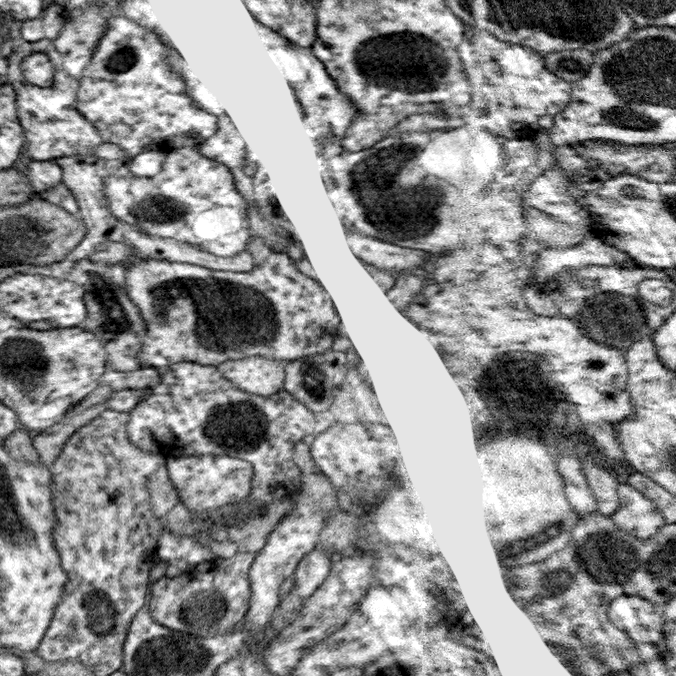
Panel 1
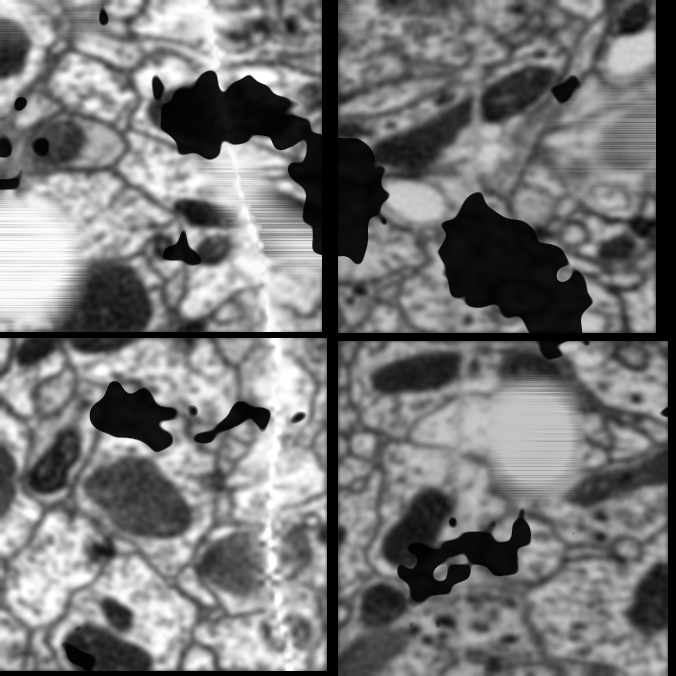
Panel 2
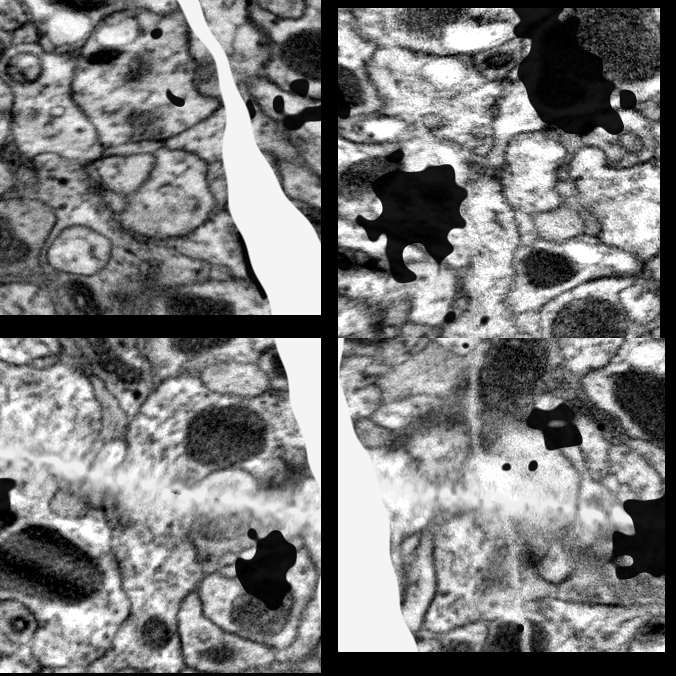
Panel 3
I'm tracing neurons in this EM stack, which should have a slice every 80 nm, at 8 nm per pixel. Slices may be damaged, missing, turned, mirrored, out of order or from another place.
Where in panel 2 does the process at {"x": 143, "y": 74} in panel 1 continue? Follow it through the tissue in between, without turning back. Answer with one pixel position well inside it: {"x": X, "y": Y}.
{"x": 187, "y": 6}

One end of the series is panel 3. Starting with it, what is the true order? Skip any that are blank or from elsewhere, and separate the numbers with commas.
3, 1, 2

